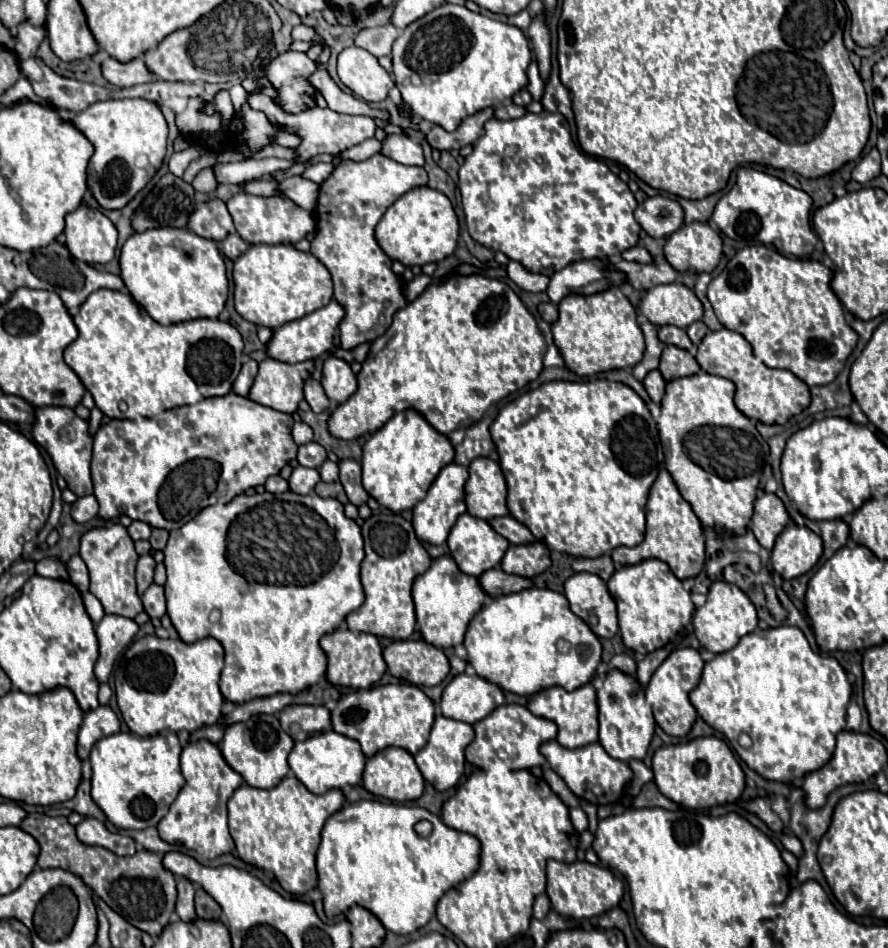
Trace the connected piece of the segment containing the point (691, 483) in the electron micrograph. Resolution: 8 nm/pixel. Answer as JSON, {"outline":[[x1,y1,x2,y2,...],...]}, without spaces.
{"outline":[[704,370,694,376,666,382,666,392,660,402,658,434,662,440,666,468,672,474,682,498,692,506,700,524,728,534,744,534,752,518,752,506,766,462,768,444,756,430,756,424,736,408,734,392,736,386,732,380,712,376]]}

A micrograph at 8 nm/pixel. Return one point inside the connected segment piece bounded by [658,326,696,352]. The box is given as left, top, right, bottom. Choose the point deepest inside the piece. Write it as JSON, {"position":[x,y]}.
{"position":[668,334]}

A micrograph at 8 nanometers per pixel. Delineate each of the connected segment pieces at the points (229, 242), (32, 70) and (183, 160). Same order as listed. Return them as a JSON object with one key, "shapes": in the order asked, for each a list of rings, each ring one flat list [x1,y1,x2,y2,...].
{"shapes":[[[230,234,222,244,220,244,224,256,228,256,230,260,236,260,242,252,246,252,248,244,238,236,238,234]],[[29,58,20,63,21,79,30,79,39,82,43,78,43,72,35,58]],[[192,146,192,148,186,148,186,150,182,150,182,152,174,152,172,158,170,158,170,172,172,172,174,176,182,176,184,170,188,168,188,164,190,164,192,160,196,160,196,156,198,156,198,150,196,150,194,146]]]}

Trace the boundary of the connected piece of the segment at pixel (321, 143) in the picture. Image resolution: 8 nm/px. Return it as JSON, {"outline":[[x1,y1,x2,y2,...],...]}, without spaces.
{"outline":[[250,94,248,96,248,104,254,108,254,110,264,110,268,114,268,118,272,122,278,122,282,124,284,130,288,132,294,132,302,138,302,144,298,146,298,158,300,162,304,160,310,160,318,154,338,154,338,152,344,152,360,142,364,142,366,138,372,138,374,132,376,132,376,124,370,116,350,116,350,114,338,114,330,108,310,108,310,110,304,110,302,114,294,116,294,114,286,114,280,106,276,106,272,102,270,96,264,96,264,94]]}

